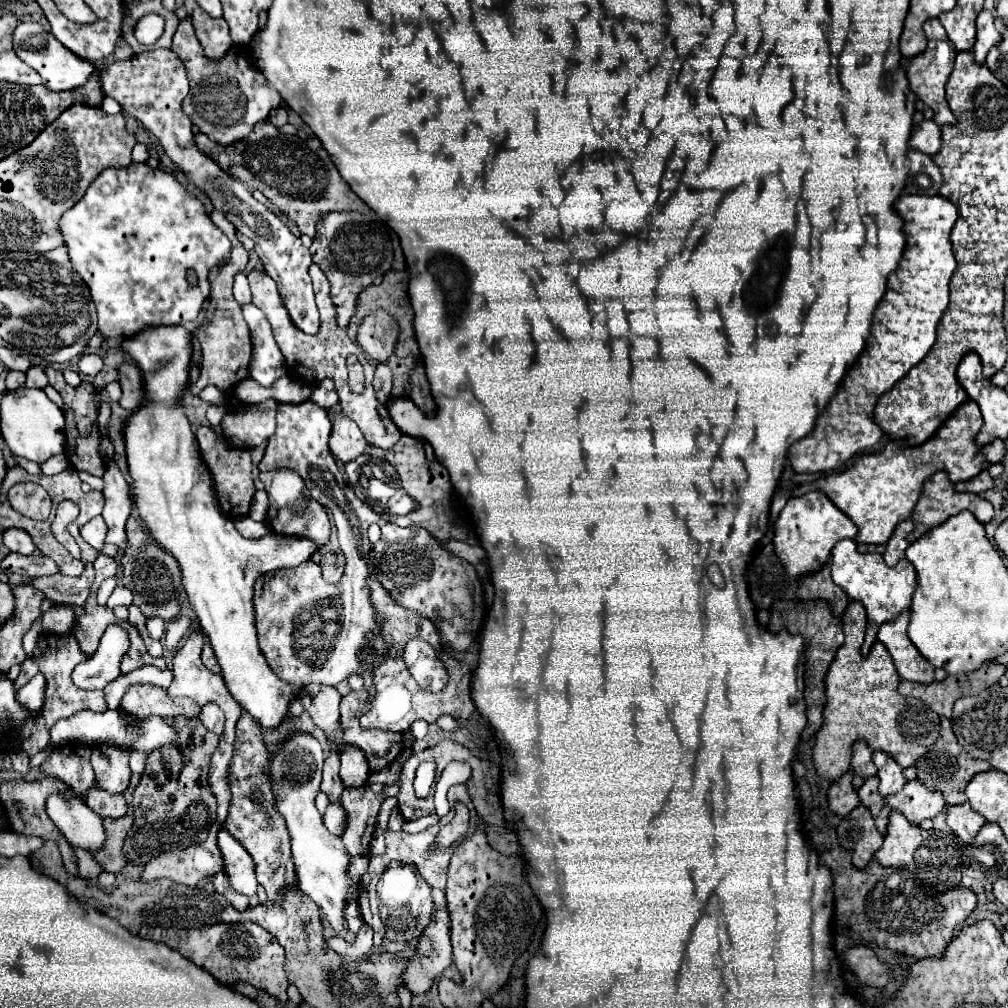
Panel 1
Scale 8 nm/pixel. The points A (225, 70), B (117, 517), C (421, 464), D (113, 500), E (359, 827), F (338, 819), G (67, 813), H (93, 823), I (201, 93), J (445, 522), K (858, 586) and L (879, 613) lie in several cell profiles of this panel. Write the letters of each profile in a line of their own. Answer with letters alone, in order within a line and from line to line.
A I
B D
C J
E
F
G H
K L

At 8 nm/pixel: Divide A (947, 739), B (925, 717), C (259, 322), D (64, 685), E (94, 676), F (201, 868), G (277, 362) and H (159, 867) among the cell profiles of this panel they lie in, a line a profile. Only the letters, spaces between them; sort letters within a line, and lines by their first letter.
A
B
C G
D
E
F H

